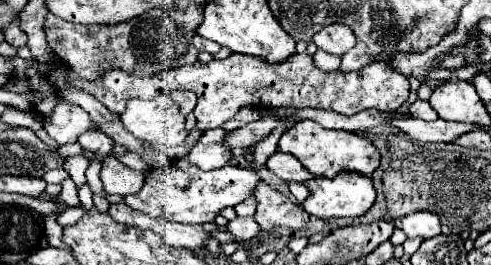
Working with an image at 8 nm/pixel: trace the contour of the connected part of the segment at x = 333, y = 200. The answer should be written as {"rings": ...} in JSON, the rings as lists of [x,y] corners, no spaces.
{"rings":[[[337,173],[335,177],[313,177],[305,185],[309,189],[309,197],[301,203],[309,215],[321,219],[333,217],[357,217],[363,215],[375,203],[375,189],[371,177],[363,177],[361,173]]]}

